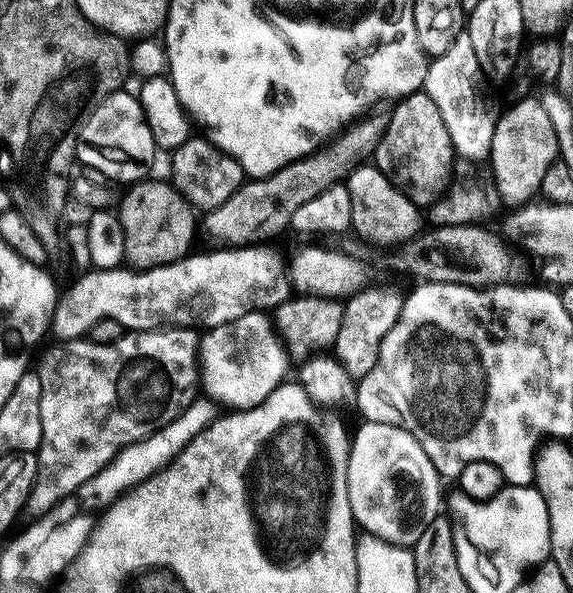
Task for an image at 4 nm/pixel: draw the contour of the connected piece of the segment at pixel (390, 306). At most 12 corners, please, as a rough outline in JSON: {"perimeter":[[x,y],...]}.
{"perimeter":[[362,289],[346,298],[333,356],[369,375],[404,294]]}

